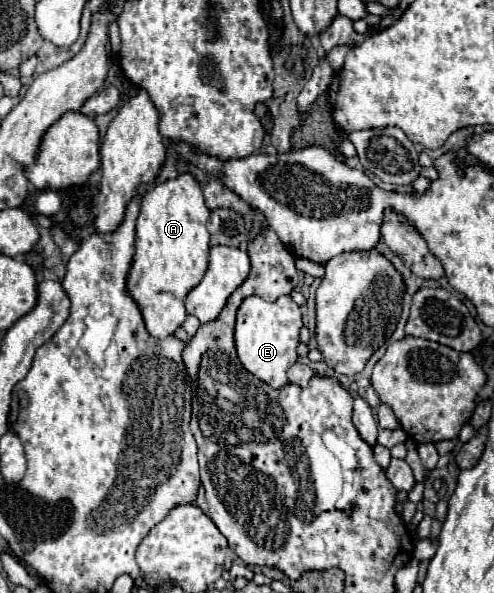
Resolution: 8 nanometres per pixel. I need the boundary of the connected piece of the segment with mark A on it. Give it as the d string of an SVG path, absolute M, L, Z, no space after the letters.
M181 173L175 179L167 179L151 187L139 207L137 217L137 241L135 257L129 273L129 293L137 301L147 331L165 339L183 325L185 297L203 279L209 261L209 231L205 227L209 219L203 189L195 175Z

